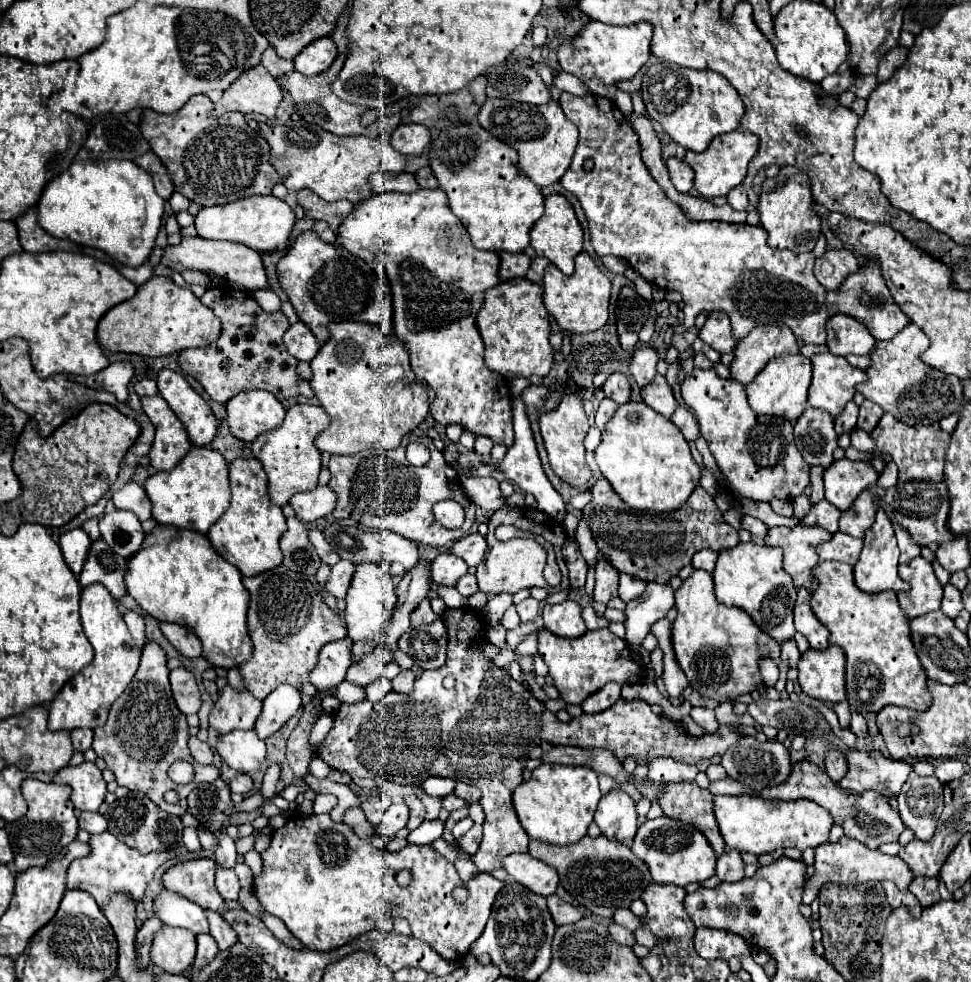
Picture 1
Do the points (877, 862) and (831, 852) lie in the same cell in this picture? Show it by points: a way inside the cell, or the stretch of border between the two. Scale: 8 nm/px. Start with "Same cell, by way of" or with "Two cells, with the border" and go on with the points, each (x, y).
Same cell, by way of (829, 856)

